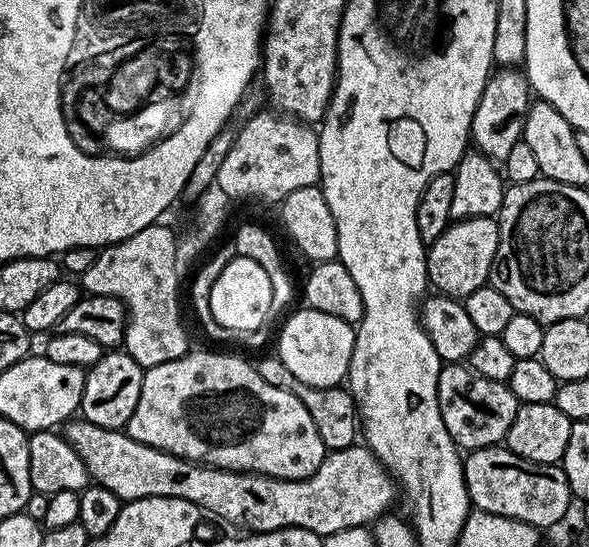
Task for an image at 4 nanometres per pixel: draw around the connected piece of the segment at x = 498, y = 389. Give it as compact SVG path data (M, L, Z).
M449 362L442 367L437 397L439 414L443 414L443 426L447 426L447 434L451 434L461 450L498 447L504 441L507 430L511 430L511 422L515 422L519 407L508 383L483 378L461 362Z

